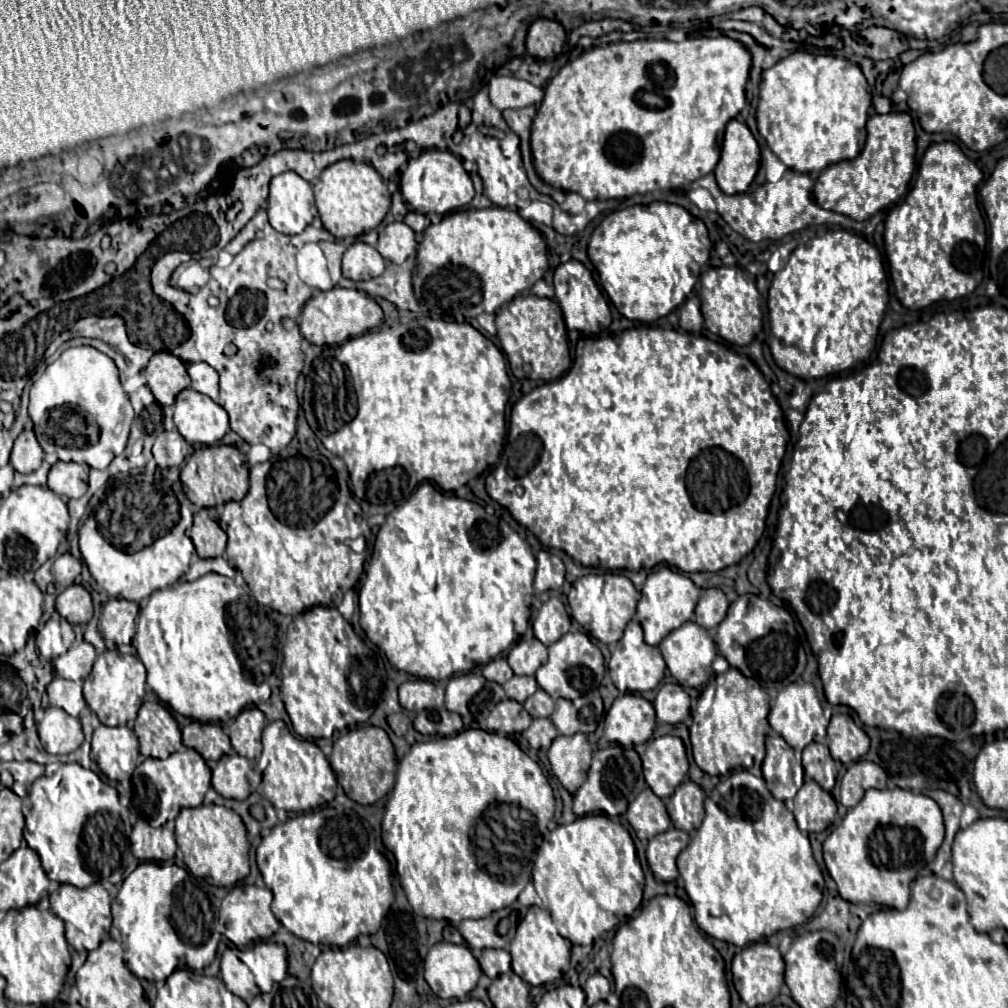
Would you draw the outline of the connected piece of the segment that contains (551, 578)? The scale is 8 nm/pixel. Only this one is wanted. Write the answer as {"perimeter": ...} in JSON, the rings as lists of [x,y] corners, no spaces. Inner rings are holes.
{"perimeter":[[[540,551],[536,561],[538,561],[536,579],[534,579],[536,593],[560,589],[562,581],[564,581],[564,575],[562,575],[562,567],[558,567],[558,563],[552,561],[552,555],[546,553],[546,551]]]}

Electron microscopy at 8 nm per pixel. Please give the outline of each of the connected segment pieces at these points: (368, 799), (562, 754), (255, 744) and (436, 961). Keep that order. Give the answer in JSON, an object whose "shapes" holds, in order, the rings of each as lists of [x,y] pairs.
{"shapes":[[[[362,725],[362,727],[350,729],[334,743],[334,751],[328,759],[336,773],[338,783],[344,787],[346,795],[360,805],[376,803],[394,785],[394,773],[396,773],[398,761],[396,761],[394,745],[392,745],[388,733],[380,727]]],[[[576,733],[570,737],[558,735],[548,749],[548,759],[554,775],[564,785],[568,793],[576,793],[576,789],[586,781],[586,773],[590,769],[592,747],[586,735]]],[[[256,707],[244,709],[234,719],[234,723],[230,725],[230,741],[238,755],[248,757],[248,759],[260,757],[260,751],[262,751],[260,737],[262,737],[264,725],[266,725],[266,717]]],[[[436,943],[424,961],[424,977],[442,999],[466,999],[482,975],[480,963],[466,945]]]]}

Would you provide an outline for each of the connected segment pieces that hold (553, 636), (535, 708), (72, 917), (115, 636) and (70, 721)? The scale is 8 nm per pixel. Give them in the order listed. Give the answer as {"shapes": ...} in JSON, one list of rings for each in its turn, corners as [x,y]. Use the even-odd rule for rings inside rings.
{"shapes":[[[[550,597],[538,611],[534,623],[532,623],[534,635],[544,643],[550,645],[558,641],[564,633],[570,629],[570,615],[566,613],[566,607],[560,599]]],[[[538,689],[530,699],[526,699],[524,709],[526,709],[532,717],[550,717],[552,711],[554,711],[554,699],[552,699],[546,691]]],[[[92,883],[86,889],[78,889],[78,887],[72,887],[72,885],[60,885],[58,891],[54,891],[50,895],[52,911],[64,921],[66,939],[76,951],[80,951],[80,949],[92,951],[108,937],[110,923],[112,923],[110,903],[112,903],[112,899],[110,899],[108,891],[100,883]]],[[[110,599],[102,609],[98,629],[104,639],[114,641],[116,645],[130,645],[136,627],[136,615],[138,603],[128,599]]],[[[48,707],[44,711],[44,719],[38,723],[38,735],[42,747],[50,755],[72,753],[84,741],[80,719],[66,715],[66,711],[58,707]]]]}

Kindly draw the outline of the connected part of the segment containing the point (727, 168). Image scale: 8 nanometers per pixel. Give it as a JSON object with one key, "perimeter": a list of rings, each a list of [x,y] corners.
{"perimeter":[[[732,119],[724,133],[722,157],[714,169],[718,187],[726,195],[744,193],[758,171],[758,161],[760,147],[754,135],[744,123]]]}

